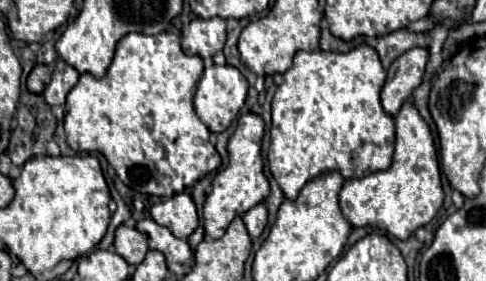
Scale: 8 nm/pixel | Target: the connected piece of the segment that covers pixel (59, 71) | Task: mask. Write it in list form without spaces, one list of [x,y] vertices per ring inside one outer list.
[[[58,59],[54,65],[54,73],[52,73],[52,81],[46,85],[44,89],[44,99],[50,106],[63,105],[66,101],[66,95],[78,82],[78,71],[68,65],[66,61]]]

